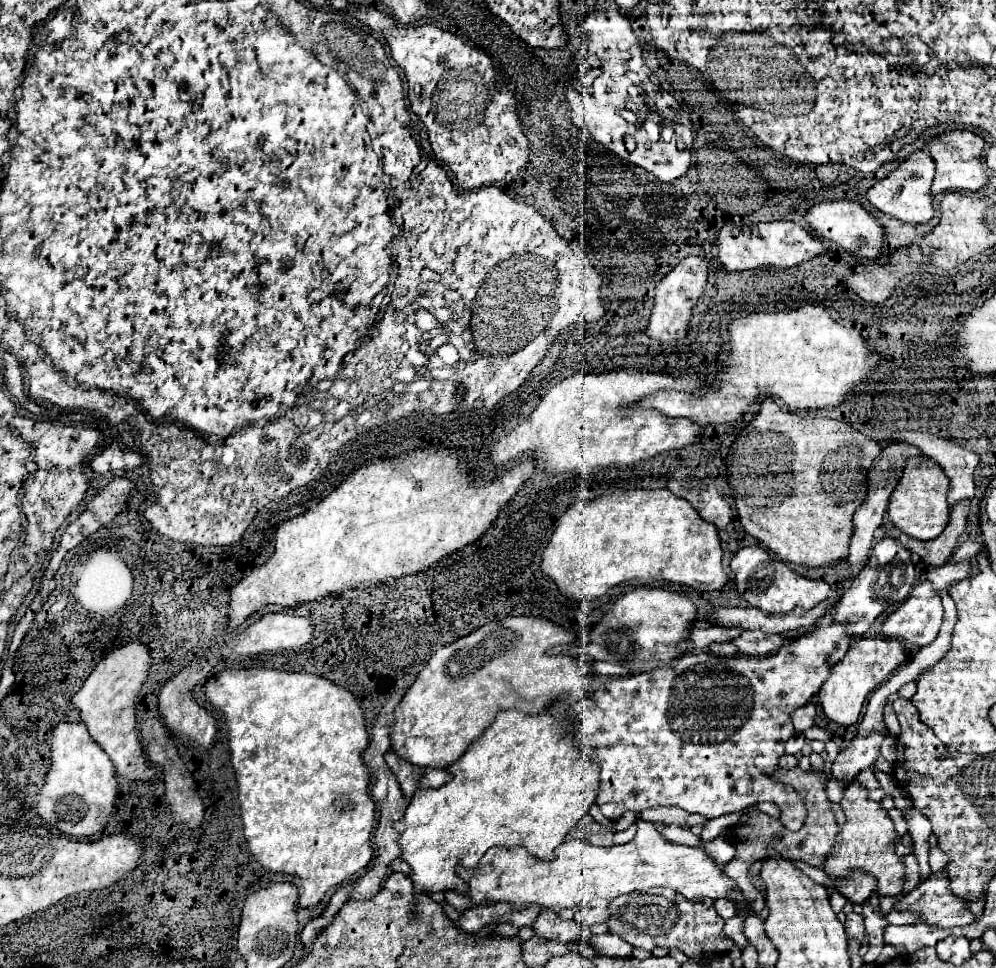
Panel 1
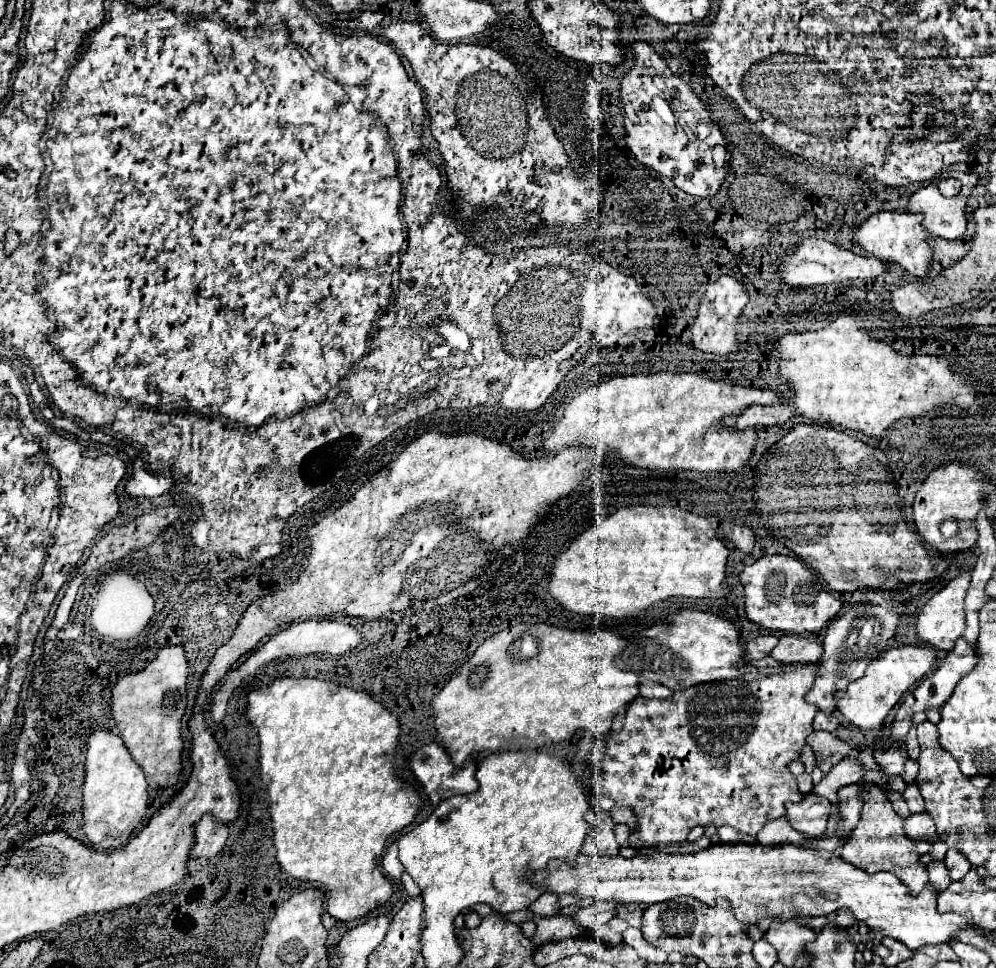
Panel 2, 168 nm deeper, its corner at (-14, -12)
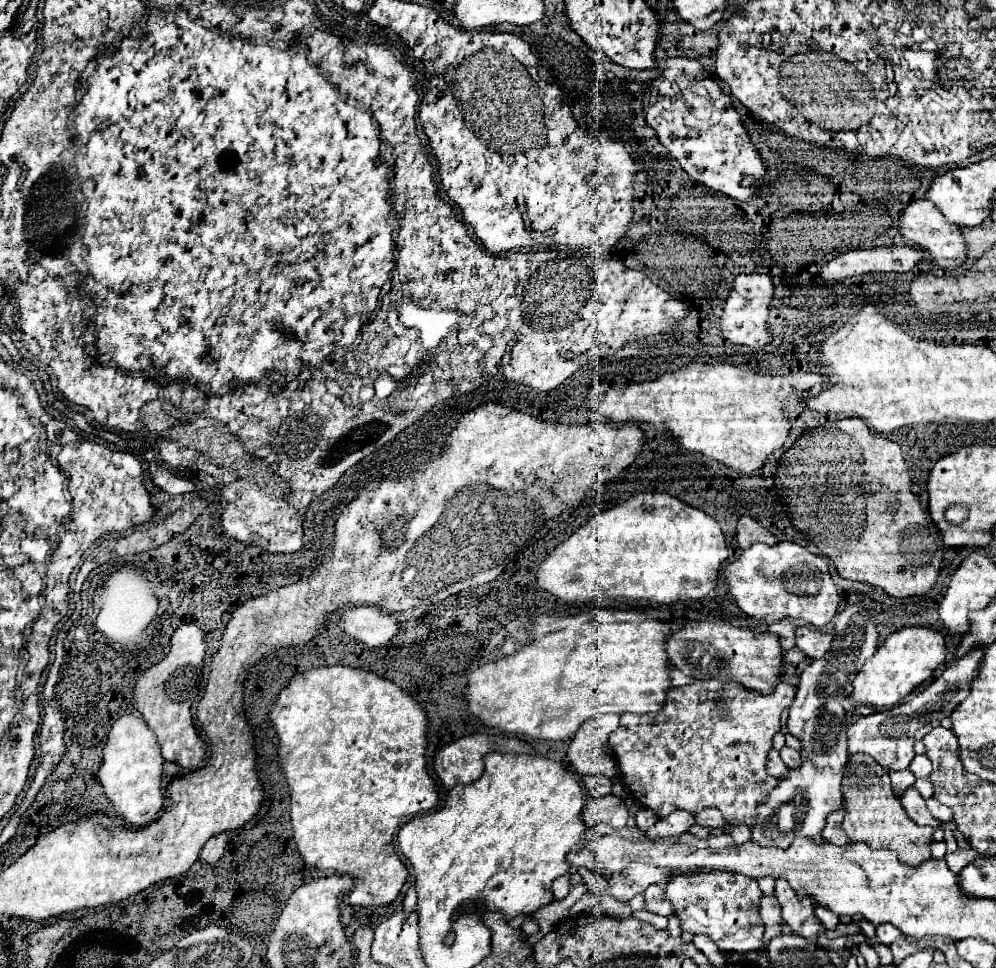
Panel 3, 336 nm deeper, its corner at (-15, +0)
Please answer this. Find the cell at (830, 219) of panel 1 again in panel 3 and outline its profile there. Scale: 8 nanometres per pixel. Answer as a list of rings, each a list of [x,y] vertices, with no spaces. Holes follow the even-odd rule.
[[[919,199],[915,203],[909,203],[909,207],[903,211],[901,215],[901,235],[921,247],[923,251],[927,251],[933,259],[933,263],[937,265],[945,265],[945,269],[957,269],[965,263],[967,259],[967,245],[965,245],[965,237],[961,233],[961,225],[955,225],[955,223],[947,223],[943,219],[943,213],[931,205],[929,199]]]

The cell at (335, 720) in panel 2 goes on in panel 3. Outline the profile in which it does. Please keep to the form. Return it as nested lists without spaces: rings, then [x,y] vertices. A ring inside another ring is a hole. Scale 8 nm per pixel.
[[[335,665],[295,675],[279,693],[269,717],[279,735],[279,759],[291,787],[293,839],[305,863],[351,875],[355,885],[343,895],[349,905],[391,903],[407,881],[407,867],[395,855],[393,835],[403,817],[427,813],[439,805],[439,793],[425,761],[427,713],[393,681],[363,669]]]

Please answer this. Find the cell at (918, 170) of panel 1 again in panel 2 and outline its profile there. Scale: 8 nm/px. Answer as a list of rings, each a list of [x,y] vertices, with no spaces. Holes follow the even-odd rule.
[[[962,171],[950,173],[950,175],[962,181],[962,189],[956,197],[944,197],[938,191],[938,183],[934,181],[918,189],[916,193],[912,193],[908,201],[908,211],[924,215],[922,227],[926,227],[928,233],[936,237],[944,237],[944,239],[958,239],[966,231],[964,207],[978,177],[972,173],[962,173]]]

